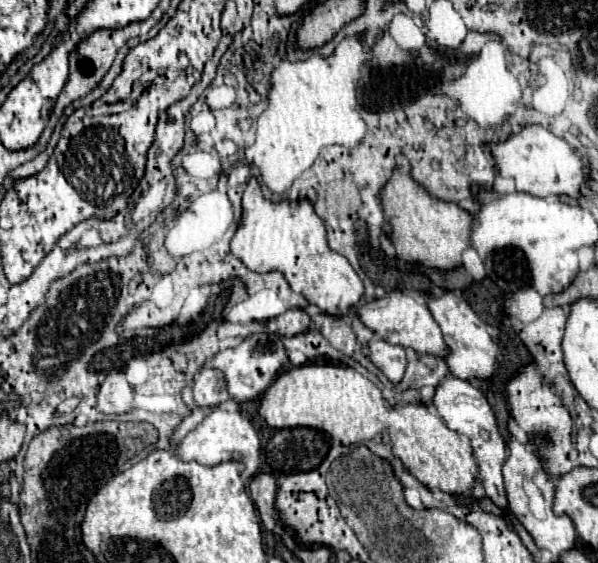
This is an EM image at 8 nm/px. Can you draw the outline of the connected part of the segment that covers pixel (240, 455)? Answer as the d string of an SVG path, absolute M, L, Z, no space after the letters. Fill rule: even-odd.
M212 407L210 413L202 419L202 423L196 425L176 447L174 455L182 461L196 461L202 465L218 465L222 461L242 461L246 465L246 477L252 477L258 473L260 465L260 439L258 433L254 431L252 423L242 417L238 411L230 413L220 407Z

